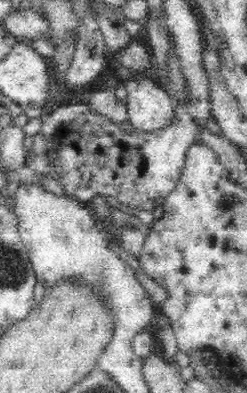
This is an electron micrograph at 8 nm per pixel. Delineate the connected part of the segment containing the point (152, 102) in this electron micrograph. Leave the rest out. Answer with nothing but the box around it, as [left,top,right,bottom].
[125,76,179,134]

